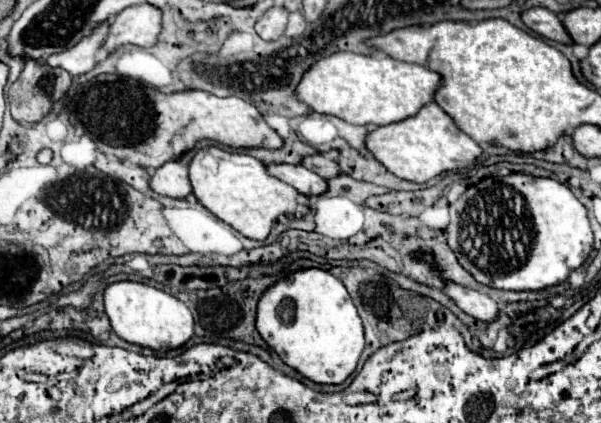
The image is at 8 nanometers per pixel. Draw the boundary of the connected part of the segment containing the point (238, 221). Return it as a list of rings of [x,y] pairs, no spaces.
[[[200,148],[188,164],[188,180],[192,184],[196,200],[206,210],[252,240],[266,240],[272,222],[280,216],[294,214],[298,208],[298,192],[292,186],[270,176],[260,160],[254,160],[252,156],[240,152],[230,152],[226,148]]]

